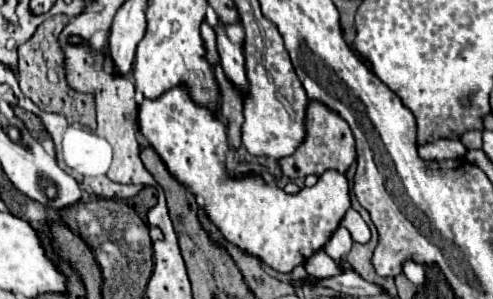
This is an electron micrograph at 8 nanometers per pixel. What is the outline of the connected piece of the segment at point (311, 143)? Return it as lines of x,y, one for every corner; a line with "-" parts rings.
310,100
306,106
304,128
306,128
306,138
296,148
296,152
292,156
284,156
278,160
278,166
284,176
288,176
290,180
296,180
296,178
306,178
310,174
322,174
324,170
330,170
330,168
334,168
338,172
346,172
350,168
350,164
356,158
354,136
352,136
350,126
346,124
346,120
342,120
342,116
338,116
334,110
326,108
326,104
322,104
318,100

